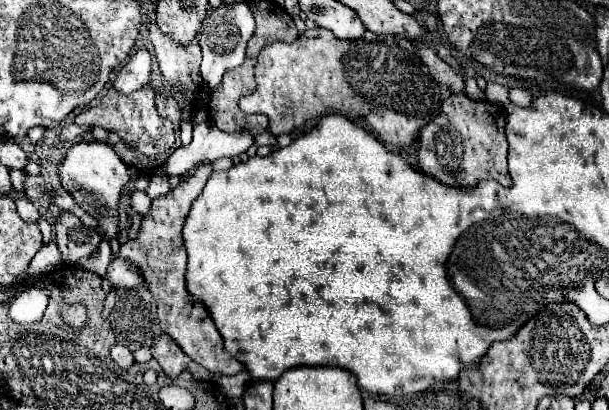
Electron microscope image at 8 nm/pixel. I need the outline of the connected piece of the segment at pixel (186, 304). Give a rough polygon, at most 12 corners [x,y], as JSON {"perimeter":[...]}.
{"perimeter":[[201,163],[153,199],[135,263],[157,301],[161,329],[211,373],[245,367],[207,309],[185,289],[181,229],[211,175]]}

